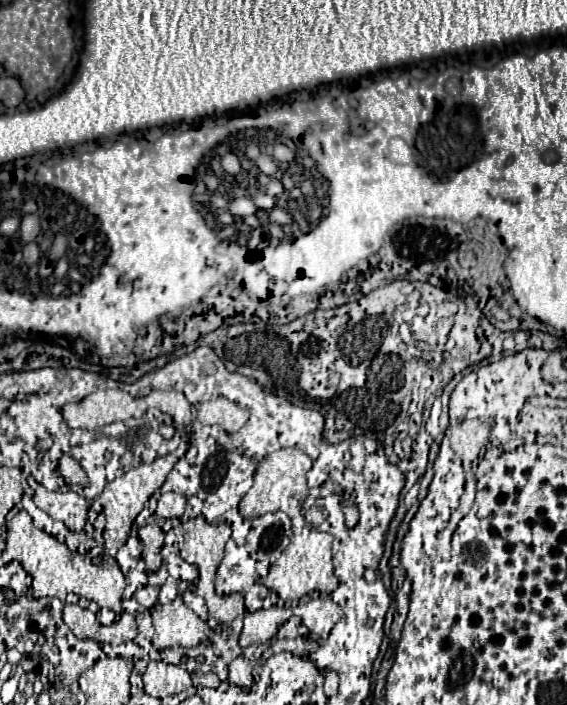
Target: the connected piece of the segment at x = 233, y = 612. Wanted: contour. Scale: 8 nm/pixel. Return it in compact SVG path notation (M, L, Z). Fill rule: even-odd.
M217 575L215 586L215 594L209 596L209 598L204 598L210 616L220 624L231 623L244 610L244 595L242 593L231 592L232 595L223 594L229 596L217 596Z

